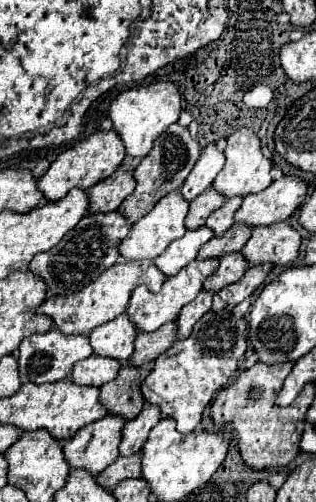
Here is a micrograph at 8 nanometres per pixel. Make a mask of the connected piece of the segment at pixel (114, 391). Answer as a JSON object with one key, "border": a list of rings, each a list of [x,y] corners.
{"border":[[[123,363],[117,379],[101,387],[99,401],[107,407],[109,413],[121,415],[125,419],[137,417],[137,413],[145,405],[145,399],[141,395],[141,383],[145,381],[149,369],[151,367],[135,367],[135,365]]]}

